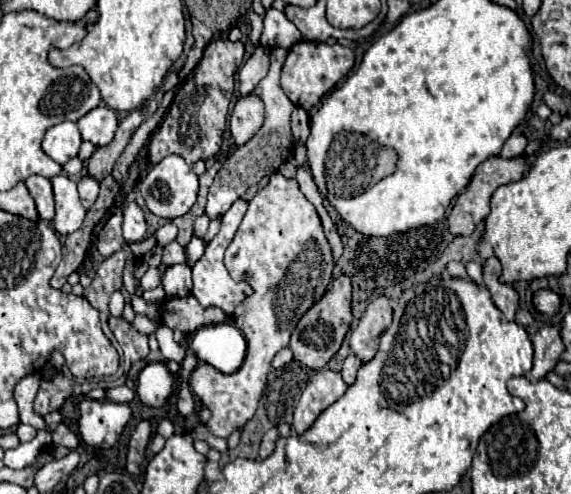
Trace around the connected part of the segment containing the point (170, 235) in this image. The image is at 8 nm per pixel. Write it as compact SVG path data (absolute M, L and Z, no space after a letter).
M168 222L161 228L159 228L154 236L157 239L157 245L164 247L176 239L178 228L173 222Z

